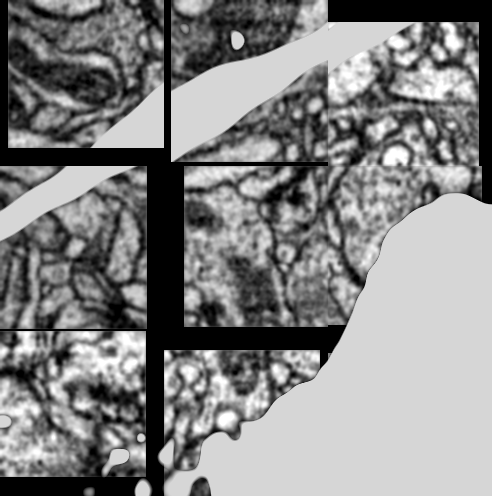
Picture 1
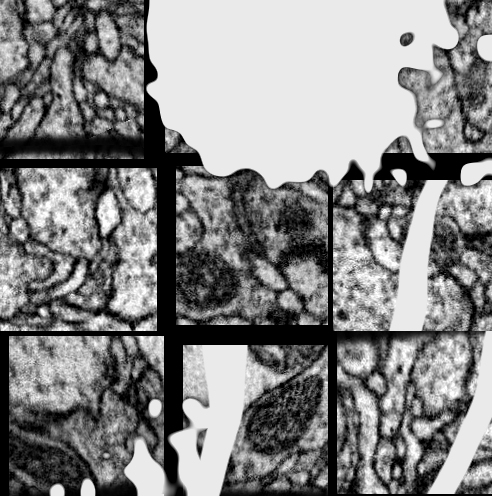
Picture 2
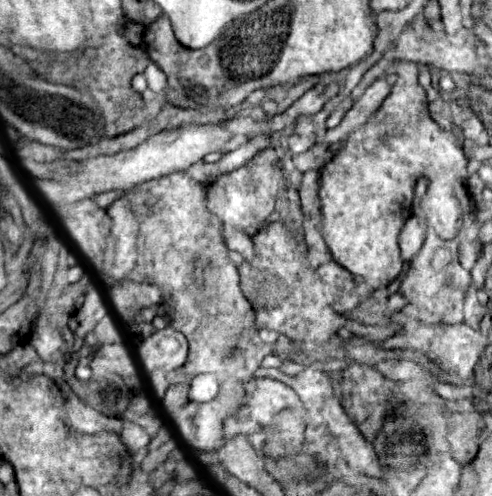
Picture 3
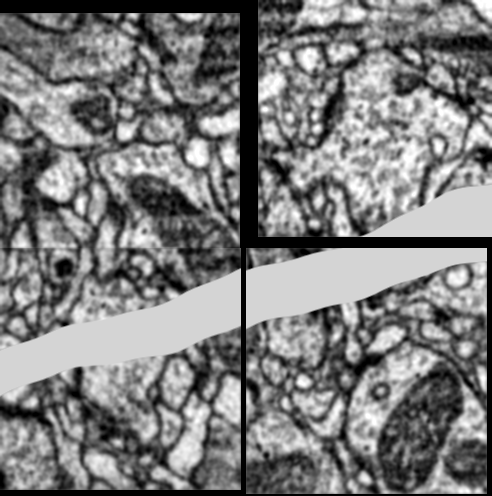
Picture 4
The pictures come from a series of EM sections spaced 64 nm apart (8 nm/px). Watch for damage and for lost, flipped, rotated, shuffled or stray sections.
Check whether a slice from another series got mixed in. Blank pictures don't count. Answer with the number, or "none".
none

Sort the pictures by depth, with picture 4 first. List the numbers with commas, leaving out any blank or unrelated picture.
4, 1, 3, 2

